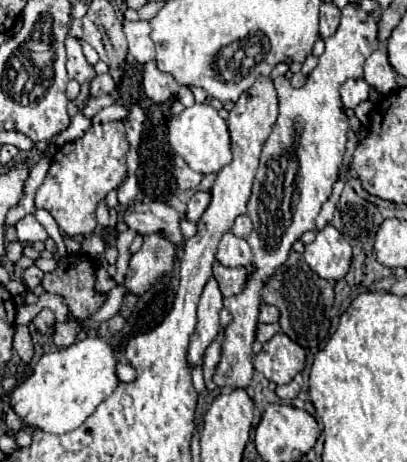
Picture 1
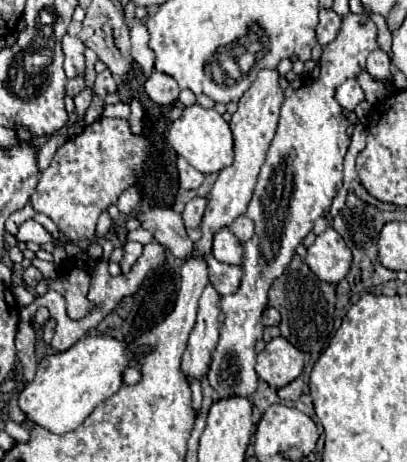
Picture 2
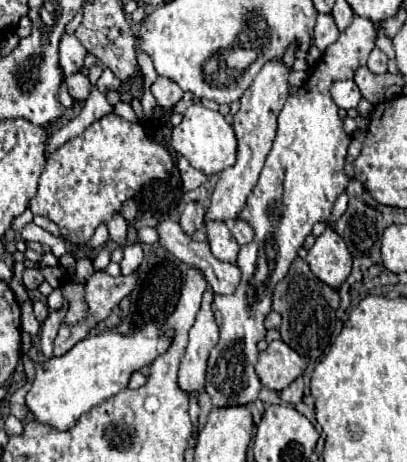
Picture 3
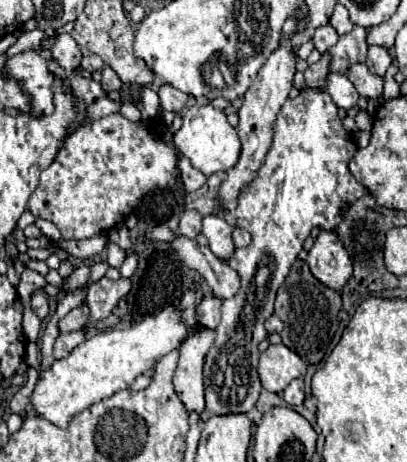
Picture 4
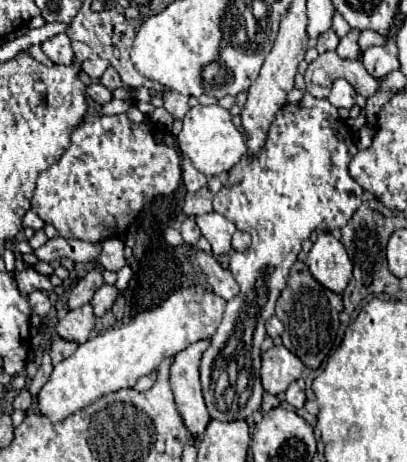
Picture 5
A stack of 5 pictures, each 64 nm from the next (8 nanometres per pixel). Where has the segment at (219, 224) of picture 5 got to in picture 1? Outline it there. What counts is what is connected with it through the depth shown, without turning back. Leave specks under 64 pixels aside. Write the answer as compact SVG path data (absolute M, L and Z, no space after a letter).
M232 232L224 234L220 244L218 244L218 252L216 252L216 260L222 266L228 268L238 268L238 266L250 266L252 262L252 252L250 246L246 244L244 238L234 236Z

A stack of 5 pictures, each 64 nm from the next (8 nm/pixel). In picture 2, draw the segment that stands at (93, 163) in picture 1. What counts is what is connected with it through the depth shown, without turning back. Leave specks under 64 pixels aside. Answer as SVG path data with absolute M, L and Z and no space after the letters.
M100 118L56 150L52 164L38 180L30 202L36 212L50 216L70 242L78 244L82 240L92 240L100 212L110 204L116 204L122 190L136 182L142 170L152 162L154 158L148 158L146 138L134 136L126 120Z

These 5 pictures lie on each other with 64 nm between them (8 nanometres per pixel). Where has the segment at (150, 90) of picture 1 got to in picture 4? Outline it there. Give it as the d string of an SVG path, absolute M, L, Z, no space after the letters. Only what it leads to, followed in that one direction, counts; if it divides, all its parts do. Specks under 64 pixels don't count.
M162 84L158 88L158 96L160 96L162 108L168 110L168 112L180 112L186 106L186 102L188 102L188 96L184 92L176 90L170 84Z

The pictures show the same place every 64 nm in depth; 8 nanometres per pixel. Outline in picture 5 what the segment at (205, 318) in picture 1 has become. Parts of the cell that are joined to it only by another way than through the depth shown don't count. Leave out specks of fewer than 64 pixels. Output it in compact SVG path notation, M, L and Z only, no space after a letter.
M198 340L176 354L170 370L170 386L186 428L194 436L202 436L208 426L208 412L200 388L200 358L210 346L210 340Z

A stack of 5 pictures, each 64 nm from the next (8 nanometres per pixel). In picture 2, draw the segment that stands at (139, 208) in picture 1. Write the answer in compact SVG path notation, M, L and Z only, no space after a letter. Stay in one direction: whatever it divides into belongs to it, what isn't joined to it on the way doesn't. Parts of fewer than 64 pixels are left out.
M154 206L140 210L136 218L140 220L140 226L148 230L160 244L164 244L176 258L184 260L184 256L192 252L192 240L186 234L182 216L172 208Z

